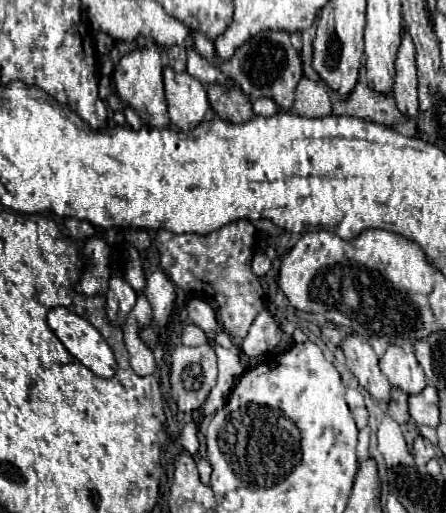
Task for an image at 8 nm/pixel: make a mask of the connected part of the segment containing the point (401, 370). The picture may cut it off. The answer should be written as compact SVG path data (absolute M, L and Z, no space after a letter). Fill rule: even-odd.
M388 345L380 357L380 369L388 381L404 393L420 393L426 387L424 371L412 351L404 351L398 345Z

